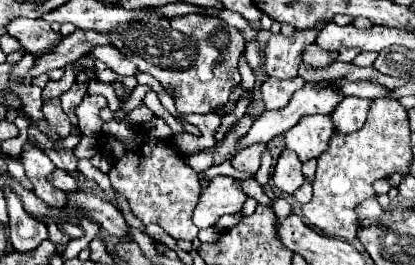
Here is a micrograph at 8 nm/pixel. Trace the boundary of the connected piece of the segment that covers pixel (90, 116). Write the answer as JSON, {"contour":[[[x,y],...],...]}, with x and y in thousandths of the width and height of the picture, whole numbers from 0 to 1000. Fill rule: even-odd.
{"contour":[[[202,358],[198,389],[183,404],[183,442],[188,442],[188,479],[198,509],[207,517],[231,517],[246,502],[246,449],[241,449],[241,411],[251,411],[260,381],[246,358]]]}

